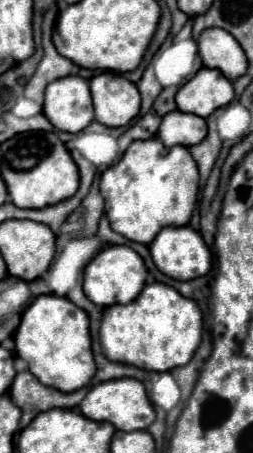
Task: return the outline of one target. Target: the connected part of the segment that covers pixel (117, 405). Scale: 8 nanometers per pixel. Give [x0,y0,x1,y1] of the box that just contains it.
[79,377,155,431]

